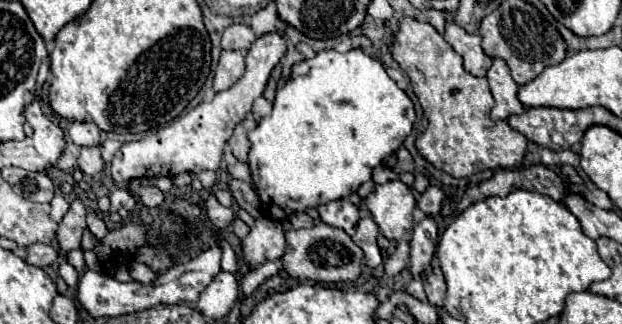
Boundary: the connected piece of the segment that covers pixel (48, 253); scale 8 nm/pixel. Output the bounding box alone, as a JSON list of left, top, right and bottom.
[25,244,59,268]

